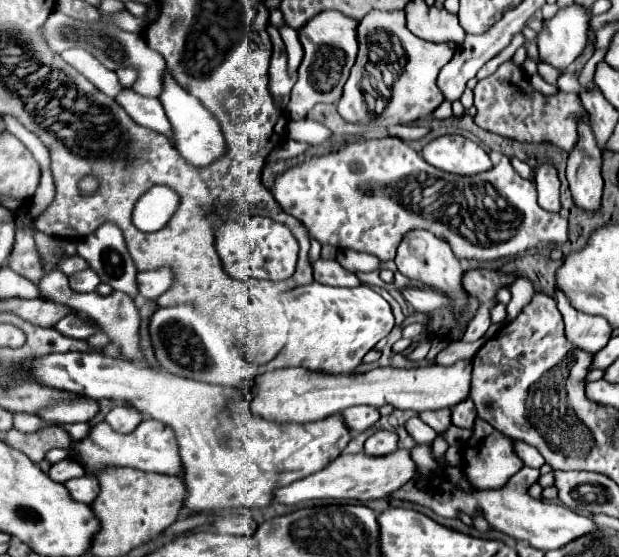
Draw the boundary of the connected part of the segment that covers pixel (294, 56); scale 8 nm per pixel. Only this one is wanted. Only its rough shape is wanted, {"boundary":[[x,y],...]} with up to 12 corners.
{"boundary":[[289,25],[279,29],[285,49],[289,75],[297,75],[303,47],[297,31]]}

